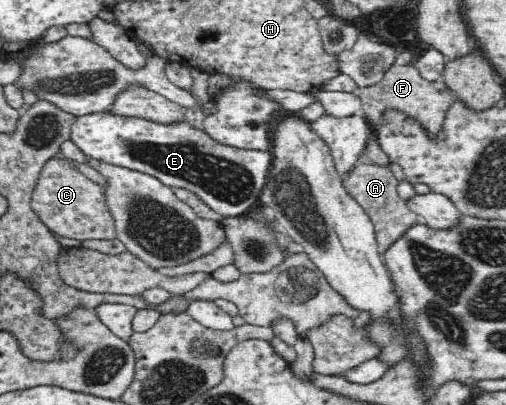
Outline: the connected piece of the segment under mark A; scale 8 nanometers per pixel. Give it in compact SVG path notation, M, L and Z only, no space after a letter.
M366 160L358 163L349 174L343 177L344 186L349 194L363 207L374 224L376 240L380 253L386 252L393 241L413 224L420 222L419 216L409 210L405 201L399 196L398 180L387 165L376 165Z

